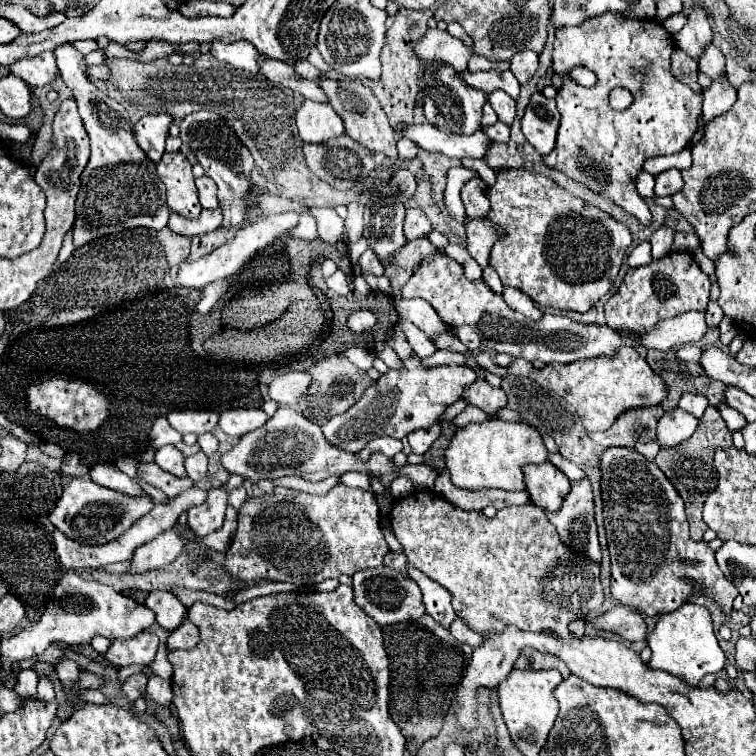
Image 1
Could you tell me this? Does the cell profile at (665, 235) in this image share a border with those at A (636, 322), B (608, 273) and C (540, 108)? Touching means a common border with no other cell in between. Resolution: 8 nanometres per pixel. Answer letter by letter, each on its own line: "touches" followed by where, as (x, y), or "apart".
A: touches (663, 256)
B: apart
C: apart

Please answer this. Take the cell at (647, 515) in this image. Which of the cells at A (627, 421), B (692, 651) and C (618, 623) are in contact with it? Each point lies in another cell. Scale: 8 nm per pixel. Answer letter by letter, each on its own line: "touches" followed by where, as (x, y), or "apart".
A: touches (618, 445)
B: touches (674, 609)
C: touches (631, 607)

